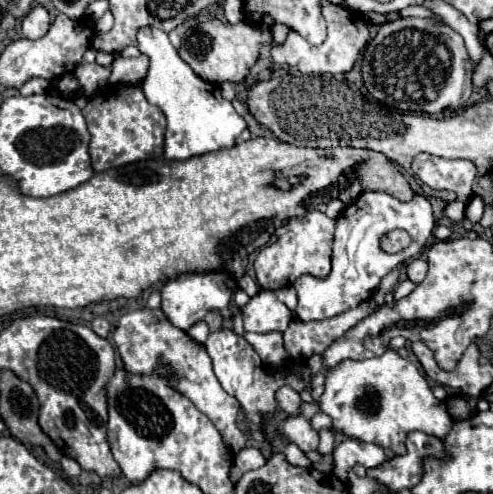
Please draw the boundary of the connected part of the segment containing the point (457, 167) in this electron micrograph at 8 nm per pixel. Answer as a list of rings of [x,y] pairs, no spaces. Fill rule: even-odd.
[[[427,153],[418,154],[412,162],[412,171],[428,186],[436,190],[453,190],[458,196],[446,204],[444,214],[460,222],[464,220],[464,208],[472,198],[472,184],[476,178],[476,166],[466,159],[447,160]]]

